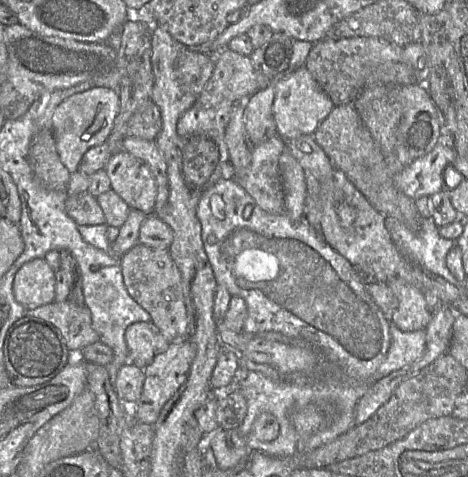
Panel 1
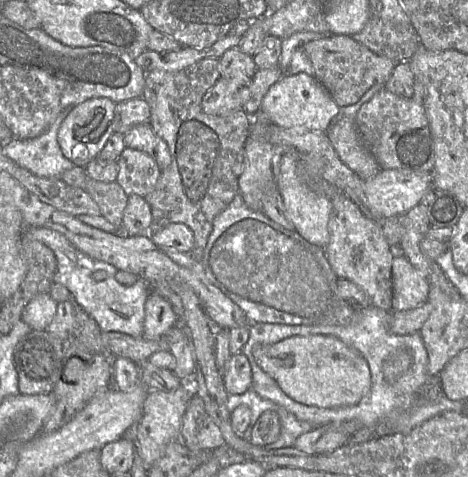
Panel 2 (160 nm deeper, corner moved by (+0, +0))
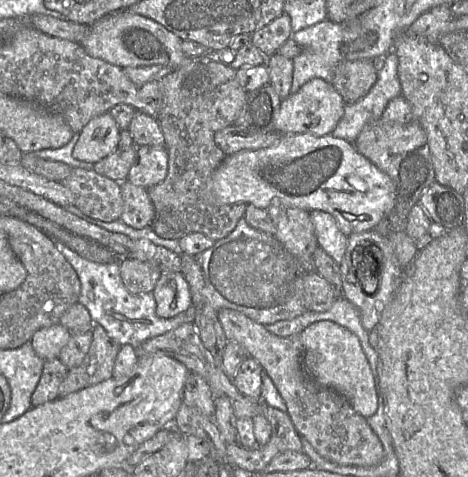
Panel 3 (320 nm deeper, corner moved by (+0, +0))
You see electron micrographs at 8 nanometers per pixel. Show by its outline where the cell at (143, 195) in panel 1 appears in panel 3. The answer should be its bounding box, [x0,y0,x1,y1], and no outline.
[127,146,168,189]

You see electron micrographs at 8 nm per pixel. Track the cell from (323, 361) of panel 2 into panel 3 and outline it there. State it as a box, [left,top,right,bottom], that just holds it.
[299,321,378,418]

